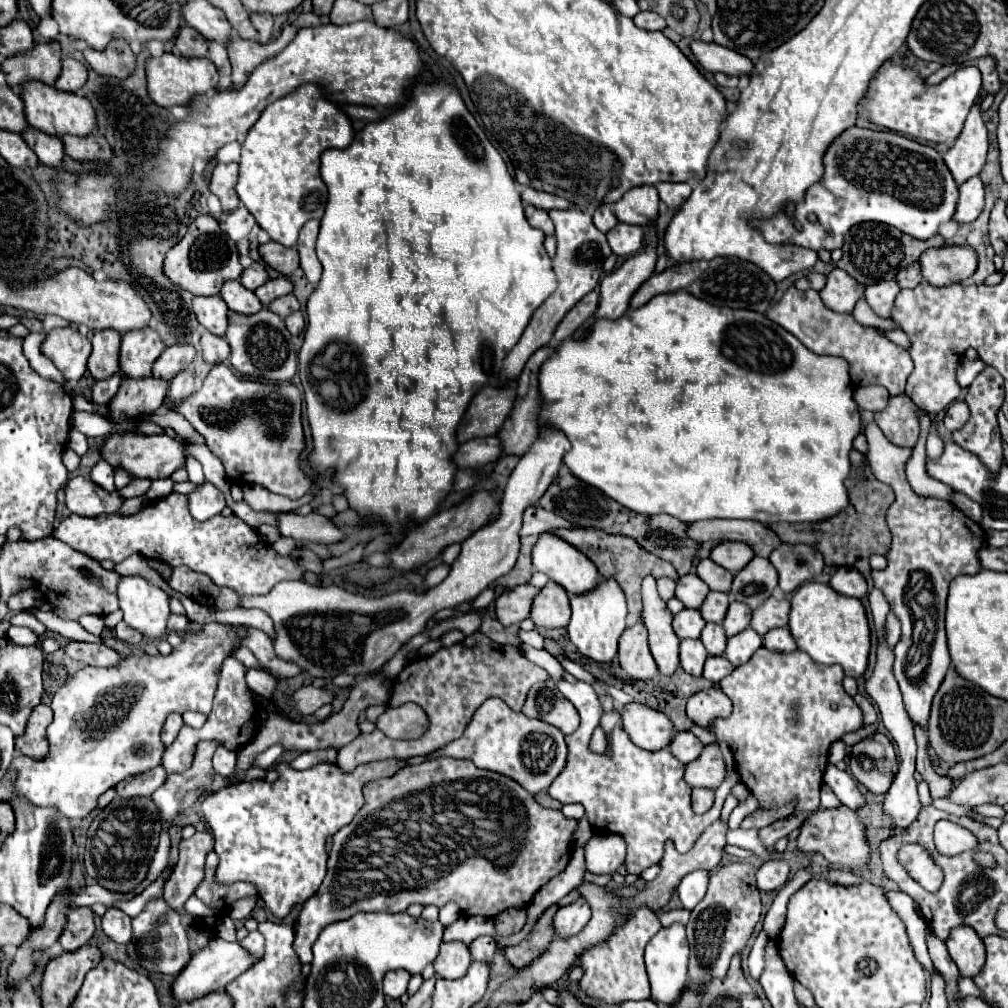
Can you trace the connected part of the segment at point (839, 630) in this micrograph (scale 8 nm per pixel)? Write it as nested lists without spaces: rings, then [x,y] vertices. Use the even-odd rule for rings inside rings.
[[[806,582],[792,598],[790,632],[798,644],[798,650],[806,652],[818,664],[840,664],[846,676],[858,678],[868,666],[870,652],[870,628],[866,610],[858,598],[848,598],[834,592],[828,584]]]

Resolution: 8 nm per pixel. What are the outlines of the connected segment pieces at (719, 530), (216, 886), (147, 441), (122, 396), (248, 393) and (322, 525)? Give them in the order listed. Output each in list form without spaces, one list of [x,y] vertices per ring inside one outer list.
[[[702,520],[688,528],[690,538],[696,542],[738,540],[754,548],[758,556],[768,558],[780,544],[778,536],[754,520]]]
[[[210,852],[206,858],[206,876],[204,876],[204,882],[196,888],[196,896],[202,898],[204,904],[218,910],[216,912],[218,916],[222,916],[232,902],[236,902],[244,896],[256,896],[256,890],[252,884],[246,884],[246,882],[220,884],[214,878],[216,868],[218,868],[218,856],[216,856],[216,852]]]
[[[110,434],[102,444],[102,460],[106,460],[112,468],[122,468],[134,478],[168,478],[174,470],[184,466],[186,460],[186,442],[180,438],[168,438],[166,434],[142,436],[142,434]]]
[[[122,378],[118,394],[110,402],[112,422],[132,422],[156,412],[168,396],[168,382],[162,378],[142,378],[142,382],[130,382]]]
[[[214,364],[202,388],[182,402],[164,402],[172,412],[182,414],[194,430],[204,436],[210,452],[224,464],[234,484],[260,484],[274,494],[292,500],[302,498],[314,484],[300,468],[300,454],[306,448],[302,428],[302,392],[294,384],[264,384],[232,374],[224,364]]]
[[[282,512],[276,514],[278,528],[282,536],[290,536],[302,546],[314,542],[314,544],[336,544],[342,542],[346,536],[340,528],[334,526],[328,518],[312,512],[308,516],[300,516],[296,512]]]

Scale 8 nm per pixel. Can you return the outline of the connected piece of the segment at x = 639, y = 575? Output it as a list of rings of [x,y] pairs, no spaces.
[[[558,528],[558,530],[550,530],[550,534],[562,538],[564,542],[570,542],[572,546],[576,546],[576,550],[580,550],[584,556],[588,556],[594,562],[594,566],[598,568],[602,578],[614,578],[618,582],[618,586],[622,588],[624,596],[626,596],[630,614],[640,614],[642,612],[640,582],[642,582],[644,576],[652,574],[654,578],[668,576],[668,578],[678,580],[678,574],[676,574],[674,566],[670,566],[670,562],[646,552],[644,548],[640,548],[628,536],[612,536],[612,534],[606,534],[606,532],[596,530],[596,528]]]

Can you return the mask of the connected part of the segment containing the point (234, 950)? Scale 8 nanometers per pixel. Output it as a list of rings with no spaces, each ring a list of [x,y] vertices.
[[[214,938],[206,948],[202,948],[200,952],[196,952],[192,956],[192,960],[188,962],[190,966],[186,966],[176,976],[176,982],[172,984],[172,992],[174,992],[176,1000],[186,1000],[186,1002],[198,998],[198,996],[216,992],[216,990],[224,988],[228,982],[232,982],[234,978],[238,978],[256,960],[258,958],[254,958],[254,954],[250,954],[248,950],[244,950],[238,942],[226,942],[222,938]]]

